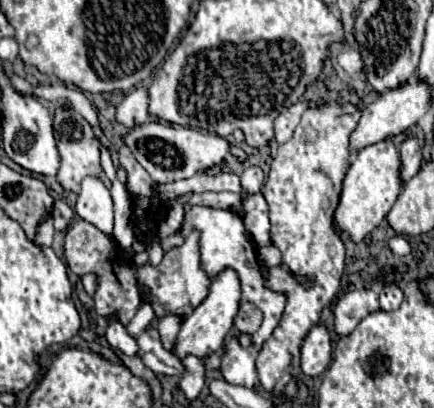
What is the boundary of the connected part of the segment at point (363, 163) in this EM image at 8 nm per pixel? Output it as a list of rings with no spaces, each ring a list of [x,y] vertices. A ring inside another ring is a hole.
[[[392,138],[370,144],[368,148],[362,148],[356,158],[352,160],[348,174],[344,178],[340,204],[336,208],[334,220],[336,228],[340,228],[344,234],[348,234],[354,242],[360,242],[366,234],[370,234],[388,214],[392,204],[396,202],[404,182],[400,178],[400,154],[392,142]]]

